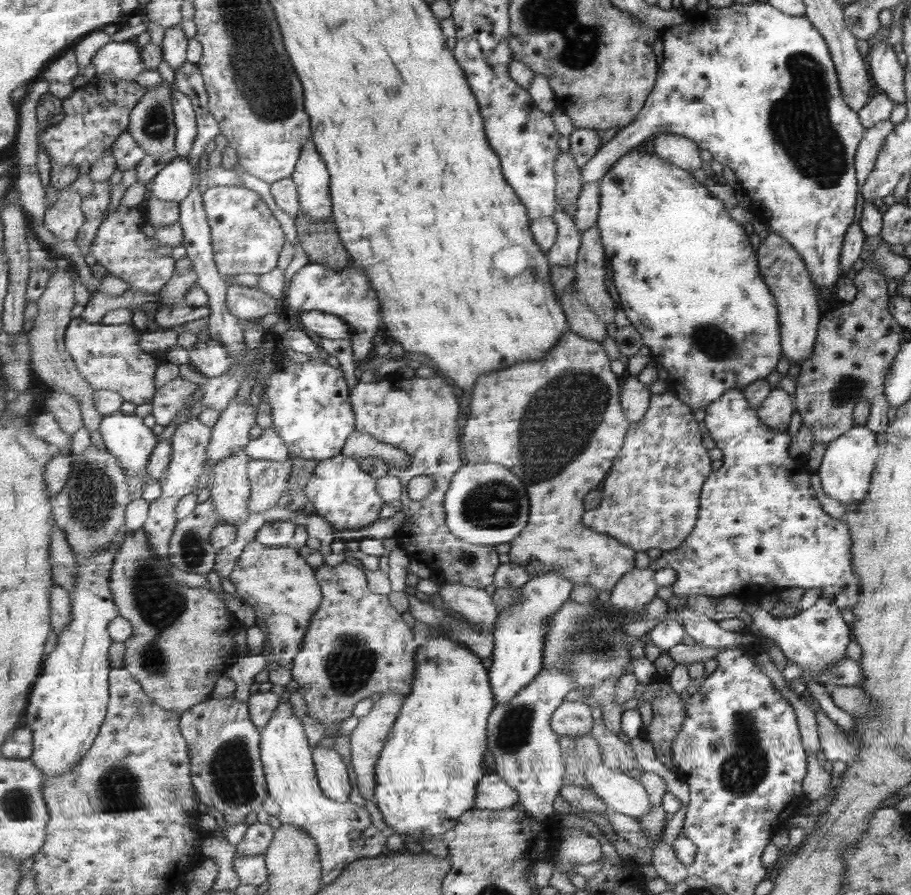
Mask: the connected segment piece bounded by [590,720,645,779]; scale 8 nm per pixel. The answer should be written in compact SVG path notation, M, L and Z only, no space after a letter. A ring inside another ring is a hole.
M593 721L594 725L590 733L600 744L605 765L612 769L623 770L627 774L633 774L640 779L645 771L635 761L635 754L629 743L623 742L617 733L614 733L613 729L604 722Z

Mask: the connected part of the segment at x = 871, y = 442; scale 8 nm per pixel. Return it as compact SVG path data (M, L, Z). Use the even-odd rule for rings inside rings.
M854 424L846 433L840 434L835 440L826 444L824 455L816 474L821 482L821 490L829 497L836 500L840 505L861 504L865 499L872 472L877 466L877 443L875 433L866 425Z

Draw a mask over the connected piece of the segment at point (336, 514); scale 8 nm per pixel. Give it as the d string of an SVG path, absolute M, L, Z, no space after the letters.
M343 453L317 464L311 482L307 485L306 494L317 514L339 531L359 530L375 522L385 506L383 497L379 495L377 479L361 469L357 458L345 456Z

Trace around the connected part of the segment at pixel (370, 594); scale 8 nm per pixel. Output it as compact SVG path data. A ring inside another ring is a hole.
M343 561L335 566L321 565L320 567L315 567L316 577L320 582L324 597L317 614L313 614L313 622L309 623L306 635L304 636L303 646L301 647L300 653L297 654L294 663L292 664L291 674L293 679L298 683L299 691L303 693L308 704L308 715L313 717L317 721L321 721L323 724L328 726L328 736L338 736L338 728L340 724L347 720L347 718L353 716L353 708L357 706L357 702L361 702L363 698L371 696L373 692L378 692L379 694L388 693L389 691L397 691L398 693L404 694L405 696L412 693L414 680L416 677L416 670L418 669L418 664L416 660L417 651L420 647L420 642L418 640L418 635L403 618L401 614L395 610L395 606L391 604L389 596L384 594L374 593L370 586L368 585L368 574L365 574L365 569L359 565L353 565Z

